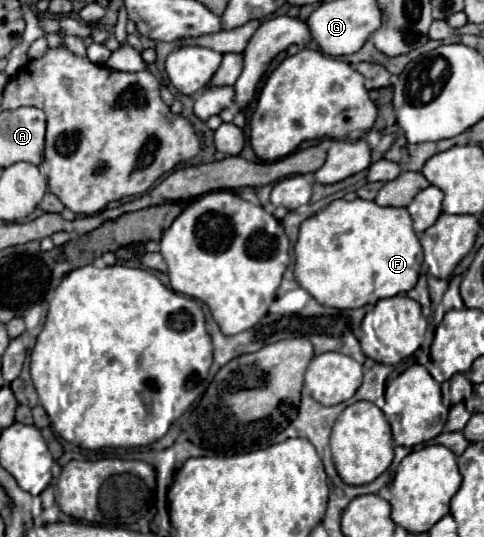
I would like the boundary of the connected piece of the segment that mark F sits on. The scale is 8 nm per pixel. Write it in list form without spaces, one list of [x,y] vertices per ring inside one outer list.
[[[337,199],[305,219],[295,243],[295,281],[321,305],[357,309],[415,287],[423,263],[421,243],[403,207],[379,207],[375,201]]]

